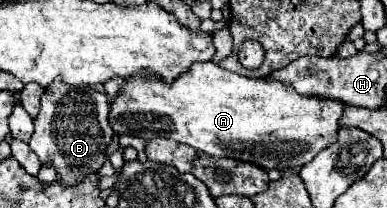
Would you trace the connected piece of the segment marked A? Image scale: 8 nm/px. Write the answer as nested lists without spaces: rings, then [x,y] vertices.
[[[205,61],[195,63],[187,73],[181,73],[171,85],[165,81],[155,81],[155,77],[129,77],[119,95],[111,101],[109,123],[117,135],[135,135],[151,141],[155,137],[173,139],[177,143],[191,145],[193,149],[215,155],[215,157],[233,157],[241,161],[255,163],[263,169],[279,167],[283,171],[291,167],[301,167],[311,161],[321,149],[335,141],[339,131],[339,117],[343,113],[341,101],[317,99],[313,95],[301,95],[293,87],[287,87],[279,81],[255,81],[249,77],[241,77],[237,73],[225,71],[219,65]]]

